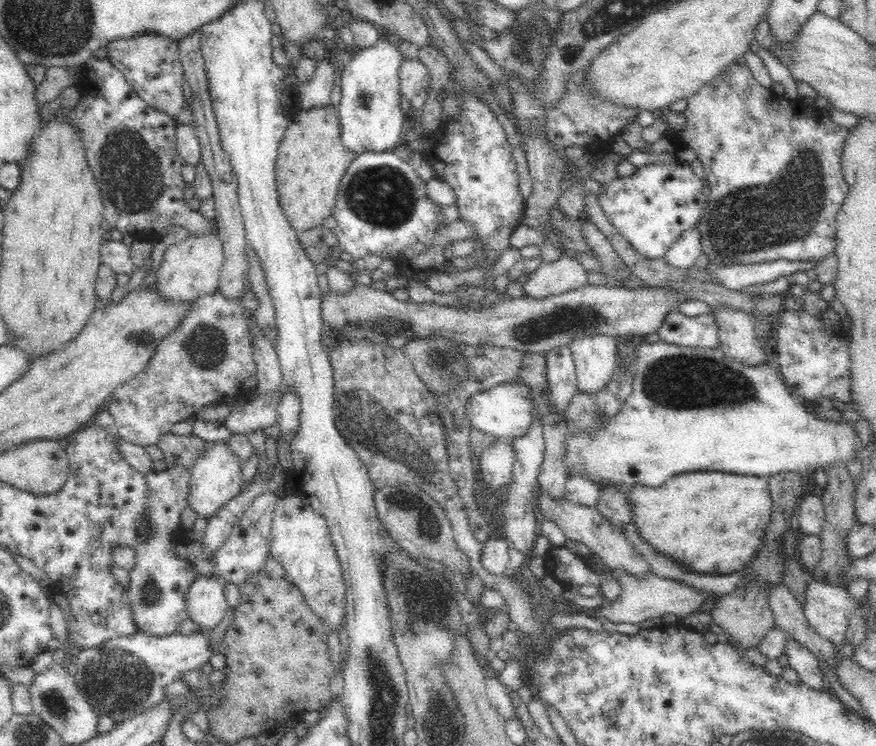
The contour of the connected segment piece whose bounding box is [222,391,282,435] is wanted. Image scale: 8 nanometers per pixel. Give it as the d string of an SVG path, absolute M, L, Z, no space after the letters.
M281 391L276 395L254 397L252 402L232 411L224 420L222 426L230 435L250 435L256 431L263 431L276 424L276 406L280 400Z

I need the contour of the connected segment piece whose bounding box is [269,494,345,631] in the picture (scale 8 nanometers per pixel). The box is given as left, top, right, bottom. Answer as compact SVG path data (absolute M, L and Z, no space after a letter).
M294 494L279 499L271 520L269 549L272 558L286 569L289 582L302 591L310 609L324 621L325 630L336 631L340 622L344 624L345 584L341 564L326 519L305 502L305 497Z

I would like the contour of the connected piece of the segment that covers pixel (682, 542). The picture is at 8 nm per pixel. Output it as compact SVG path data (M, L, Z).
M690 472L690 474L680 474L680 476L676 476L676 478L668 478L668 480L662 484L662 488L656 488L656 490L651 486L634 483L630 486L630 502L634 505L634 508L631 508L631 510L637 530L647 542L651 543L651 546L656 551L660 551L668 556L674 557L678 563L682 563L696 572L708 574L718 573L723 575L742 573L746 570L746 568L750 566L752 558L758 554L758 551L760 551L763 546L767 529L771 526L770 516L773 514L772 495L770 495L770 489L768 489L768 478L757 475L728 476L728 474L724 474L724 472Z

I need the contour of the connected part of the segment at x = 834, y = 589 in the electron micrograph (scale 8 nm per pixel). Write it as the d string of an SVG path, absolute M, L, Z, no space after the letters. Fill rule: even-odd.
M816 579L806 586L803 609L808 622L820 636L837 646L846 643L845 632L855 606L847 587L830 586Z

